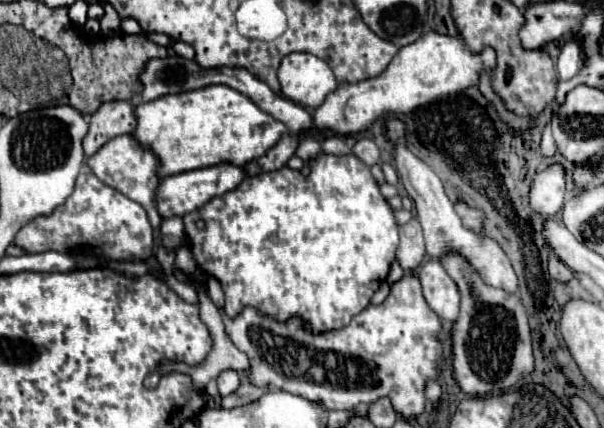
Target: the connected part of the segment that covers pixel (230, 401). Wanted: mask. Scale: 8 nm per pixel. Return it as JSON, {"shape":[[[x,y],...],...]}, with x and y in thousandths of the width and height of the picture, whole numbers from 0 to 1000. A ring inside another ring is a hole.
{"shape":[[[402,890],[389,918],[369,928],[366,951],[369,956],[386,956],[386,951],[396,951],[396,946],[409,946],[416,937],[425,937],[439,914],[442,909],[429,909],[429,904],[419,904],[416,895],[409,895],[409,890]]]}

